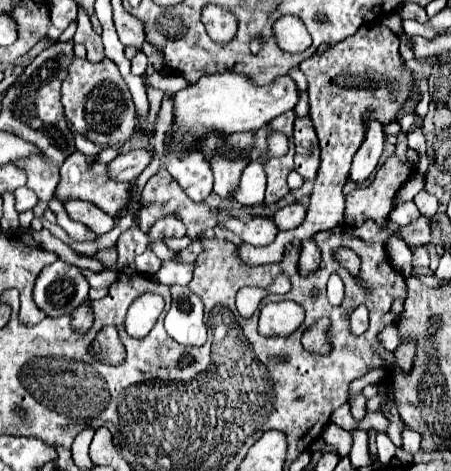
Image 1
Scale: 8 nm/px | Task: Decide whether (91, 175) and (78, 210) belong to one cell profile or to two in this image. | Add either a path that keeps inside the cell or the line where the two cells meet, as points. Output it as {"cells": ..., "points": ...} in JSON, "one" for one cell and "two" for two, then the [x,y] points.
{"cells":"two","points":[[63,202],[68,199],[89,201],[100,207],[102,211],[108,213],[115,221]]}

